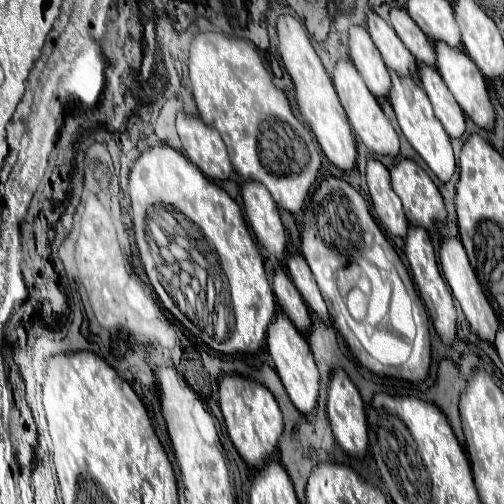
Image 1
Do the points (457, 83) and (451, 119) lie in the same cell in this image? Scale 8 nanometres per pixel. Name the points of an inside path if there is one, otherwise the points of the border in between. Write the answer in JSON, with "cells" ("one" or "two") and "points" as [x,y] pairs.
{"cells":"two","points":[[435,67],[442,76],[443,82],[446,83],[447,90],[450,90],[455,102],[458,102],[458,105],[467,117]]}

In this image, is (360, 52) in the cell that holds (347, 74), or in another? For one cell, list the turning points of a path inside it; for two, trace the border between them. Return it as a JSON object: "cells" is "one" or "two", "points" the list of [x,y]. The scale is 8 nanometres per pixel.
{"cells":"two","points":[[352,61],[354,67],[358,69],[359,74],[362,76],[364,83],[366,83],[368,91],[379,100]]}

